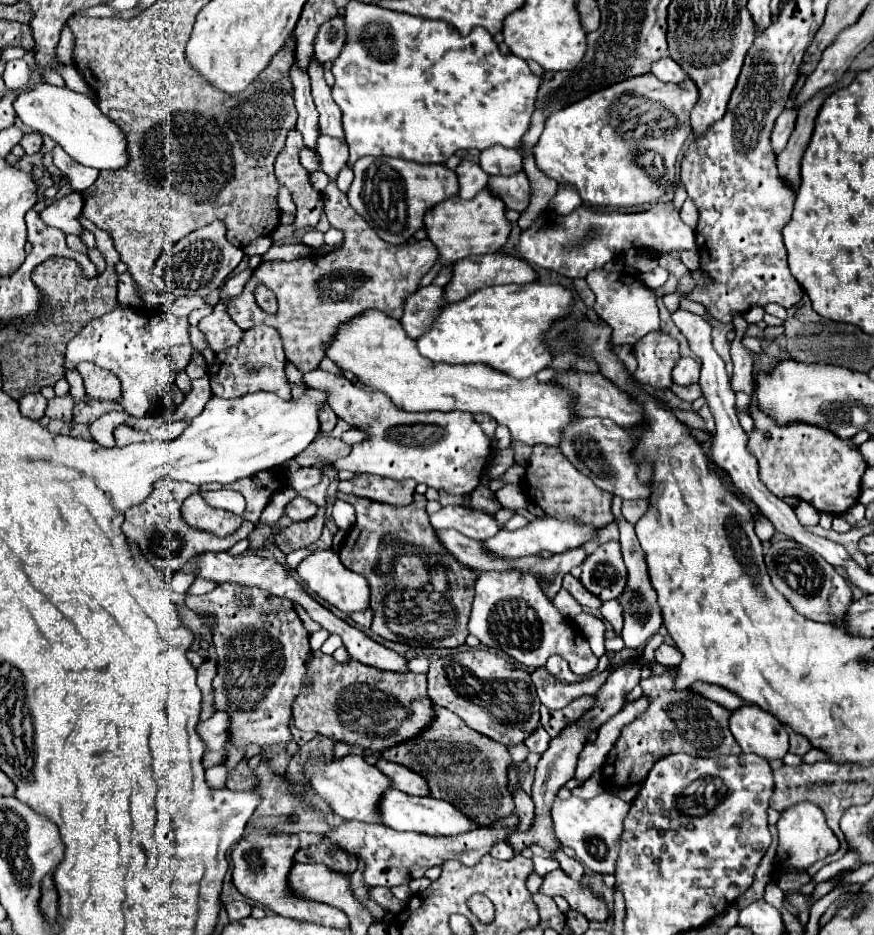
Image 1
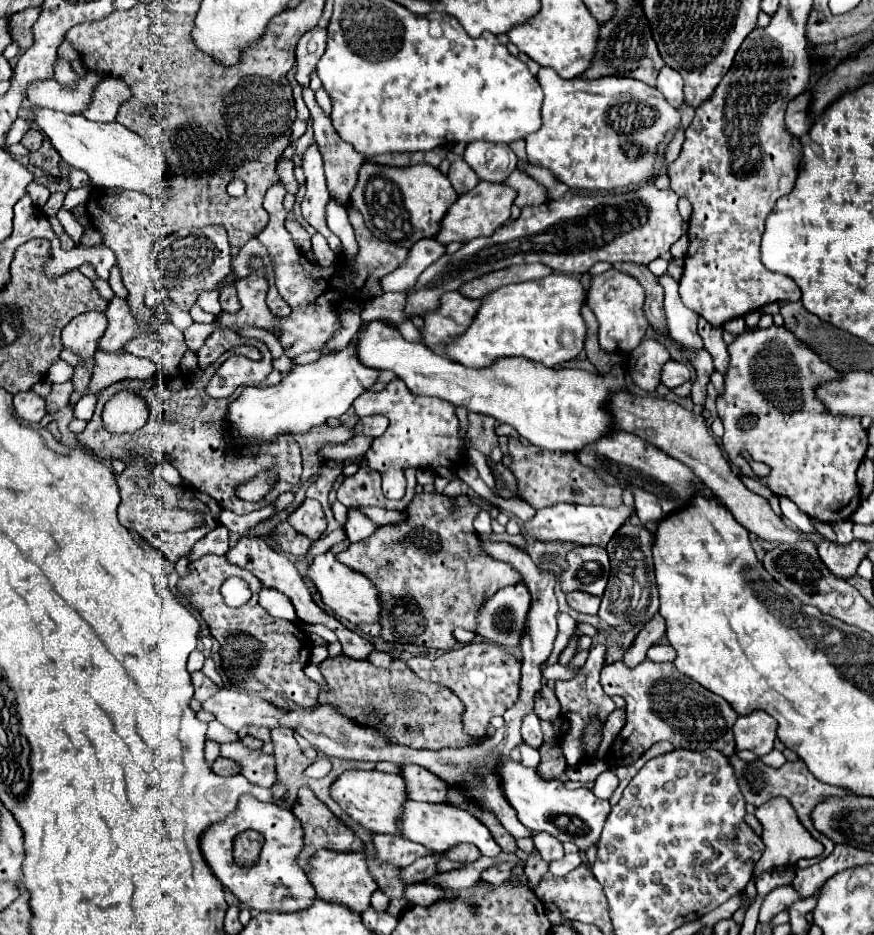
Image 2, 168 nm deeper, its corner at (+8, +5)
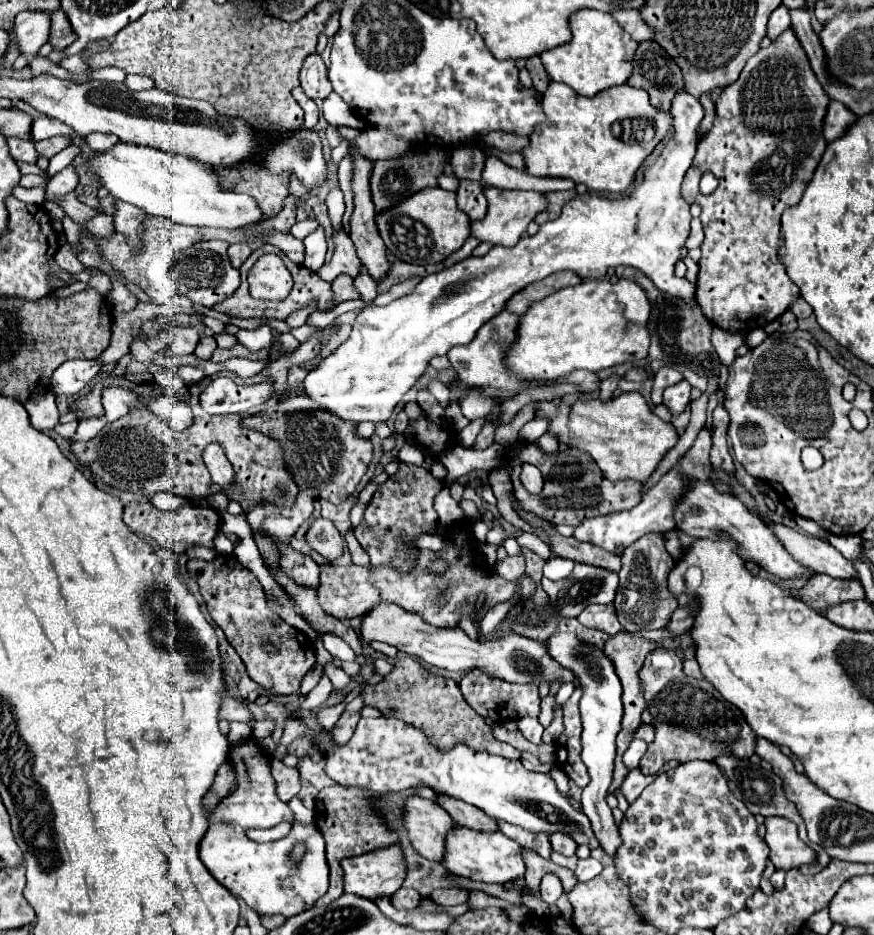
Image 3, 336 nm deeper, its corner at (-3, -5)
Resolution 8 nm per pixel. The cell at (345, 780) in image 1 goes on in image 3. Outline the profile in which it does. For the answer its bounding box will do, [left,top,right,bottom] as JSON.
[404,796,456,862]

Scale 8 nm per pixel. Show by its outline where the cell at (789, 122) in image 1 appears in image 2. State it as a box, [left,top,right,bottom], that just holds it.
[785,92,809,138]

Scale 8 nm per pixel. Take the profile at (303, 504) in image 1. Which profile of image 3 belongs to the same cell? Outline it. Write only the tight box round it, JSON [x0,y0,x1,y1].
[306,518,344,562]

